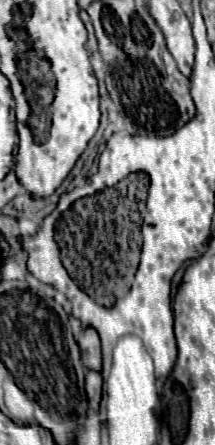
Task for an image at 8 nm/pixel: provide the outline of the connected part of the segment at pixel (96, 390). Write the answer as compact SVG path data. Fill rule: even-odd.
M86 372L86 394L92 410L98 410L102 398L102 374L100 372Z

